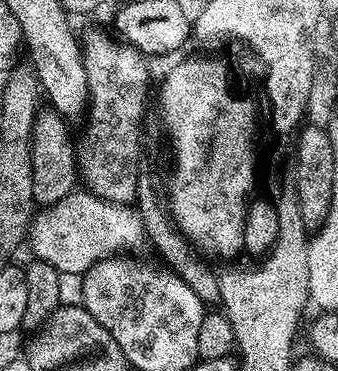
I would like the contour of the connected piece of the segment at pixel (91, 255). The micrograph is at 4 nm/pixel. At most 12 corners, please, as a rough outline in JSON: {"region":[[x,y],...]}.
{"region":[[71,192],[35,213],[37,261],[83,274],[144,244],[127,204]]}

